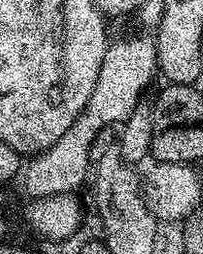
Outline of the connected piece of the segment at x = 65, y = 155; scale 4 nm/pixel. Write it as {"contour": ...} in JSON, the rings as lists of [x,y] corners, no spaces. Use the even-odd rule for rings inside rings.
{"contour":[[[149,34],[129,36],[126,40],[117,40],[105,49],[103,66],[99,66],[99,78],[95,82],[95,90],[91,92],[91,98],[87,106],[75,118],[71,130],[55,142],[47,150],[36,153],[33,160],[24,165],[23,181],[25,180],[26,197],[38,200],[39,198],[51,198],[55,194],[76,193],[81,183],[88,181],[91,176],[89,168],[89,151],[97,140],[97,135],[104,128],[120,126],[125,119],[142,103],[141,95],[145,87],[153,80],[153,74],[157,72],[157,46],[154,37]]]}

